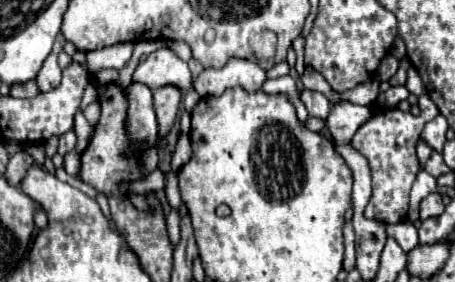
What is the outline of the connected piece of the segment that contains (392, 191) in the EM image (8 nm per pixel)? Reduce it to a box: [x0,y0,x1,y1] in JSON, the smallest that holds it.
[352,94,439,224]

